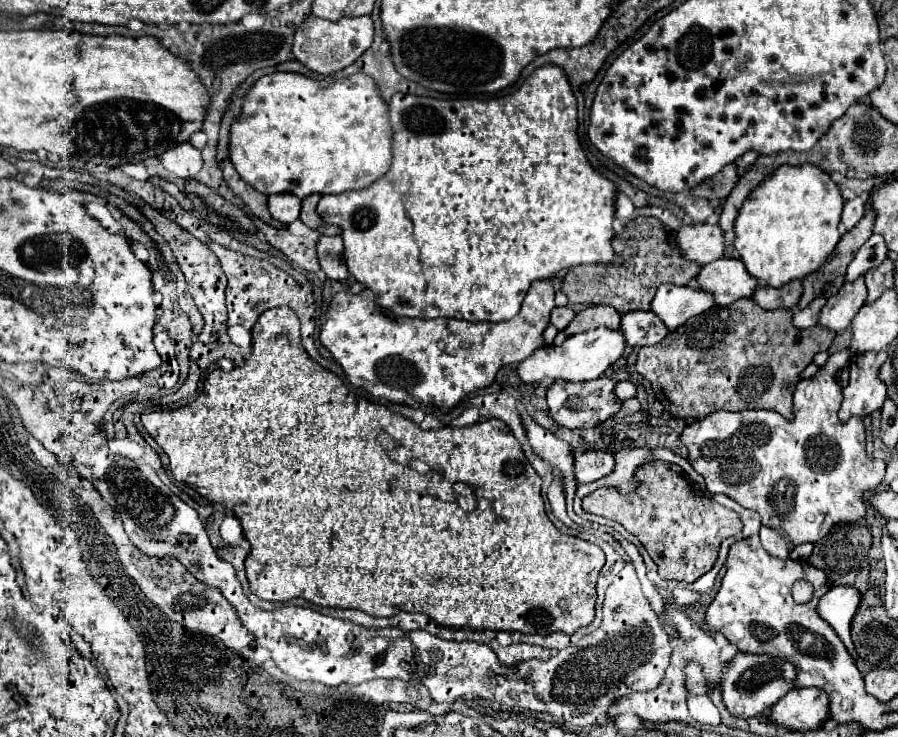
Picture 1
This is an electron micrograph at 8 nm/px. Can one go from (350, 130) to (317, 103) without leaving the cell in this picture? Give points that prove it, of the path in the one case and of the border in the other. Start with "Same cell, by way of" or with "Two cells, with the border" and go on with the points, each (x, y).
Same cell, by way of (348, 133)

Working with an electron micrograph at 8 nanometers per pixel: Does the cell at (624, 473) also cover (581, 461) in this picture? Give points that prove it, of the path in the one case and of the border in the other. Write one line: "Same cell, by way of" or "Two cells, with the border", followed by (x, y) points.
Two cells, with the border (578, 484), (591, 484), (610, 475), (614, 471), (616, 463), (614, 454)

